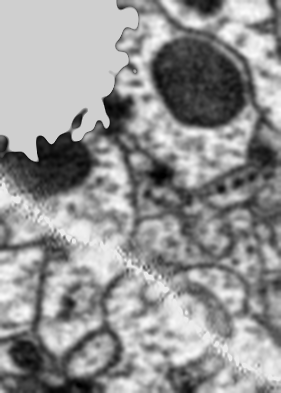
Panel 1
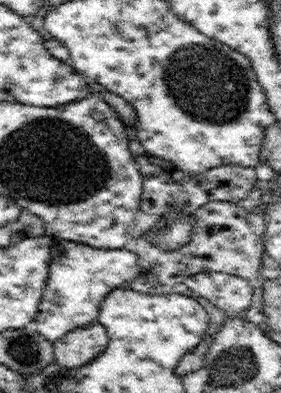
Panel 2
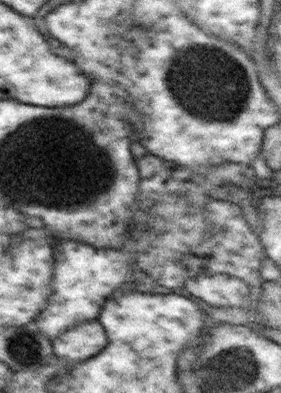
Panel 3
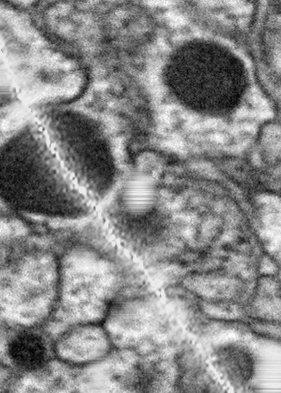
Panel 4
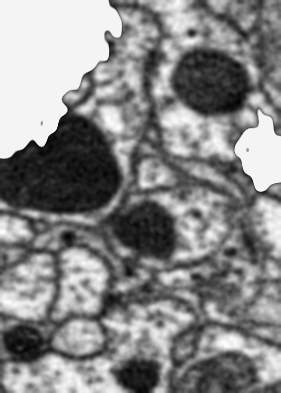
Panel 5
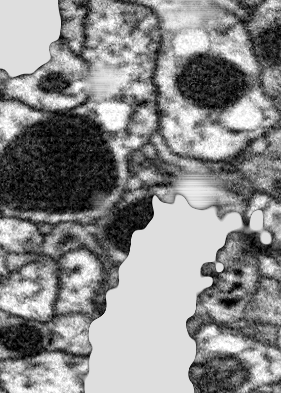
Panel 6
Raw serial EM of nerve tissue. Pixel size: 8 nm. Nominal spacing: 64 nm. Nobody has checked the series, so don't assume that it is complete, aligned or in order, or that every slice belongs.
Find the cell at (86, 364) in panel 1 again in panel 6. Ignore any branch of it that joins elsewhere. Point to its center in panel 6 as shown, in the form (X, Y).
(82, 335)

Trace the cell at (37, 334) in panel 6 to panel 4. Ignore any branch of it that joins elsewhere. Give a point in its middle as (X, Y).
(19, 348)

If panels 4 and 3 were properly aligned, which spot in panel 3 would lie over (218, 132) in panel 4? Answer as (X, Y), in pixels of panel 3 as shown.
(221, 137)

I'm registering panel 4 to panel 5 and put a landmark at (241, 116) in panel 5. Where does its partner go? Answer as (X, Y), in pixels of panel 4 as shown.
(238, 111)

